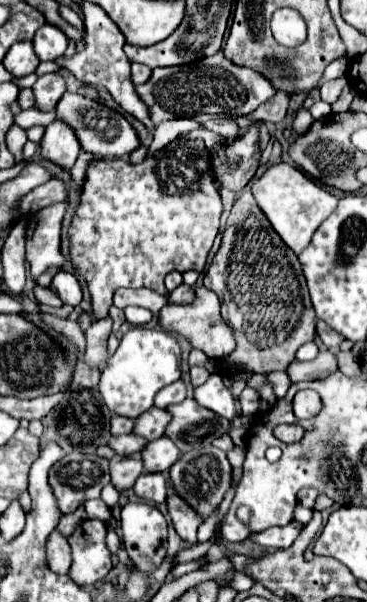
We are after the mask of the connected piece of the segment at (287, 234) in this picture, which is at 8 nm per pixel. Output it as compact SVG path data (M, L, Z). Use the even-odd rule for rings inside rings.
M287 163L269 167L265 175L253 183L251 191L257 205L263 209L263 213L271 221L273 229L279 233L285 245L293 249L297 255L311 243L311 237L317 231L317 227L337 209L337 203L339 203L335 195L331 195L329 191L313 183L309 177L305 177L297 167Z

